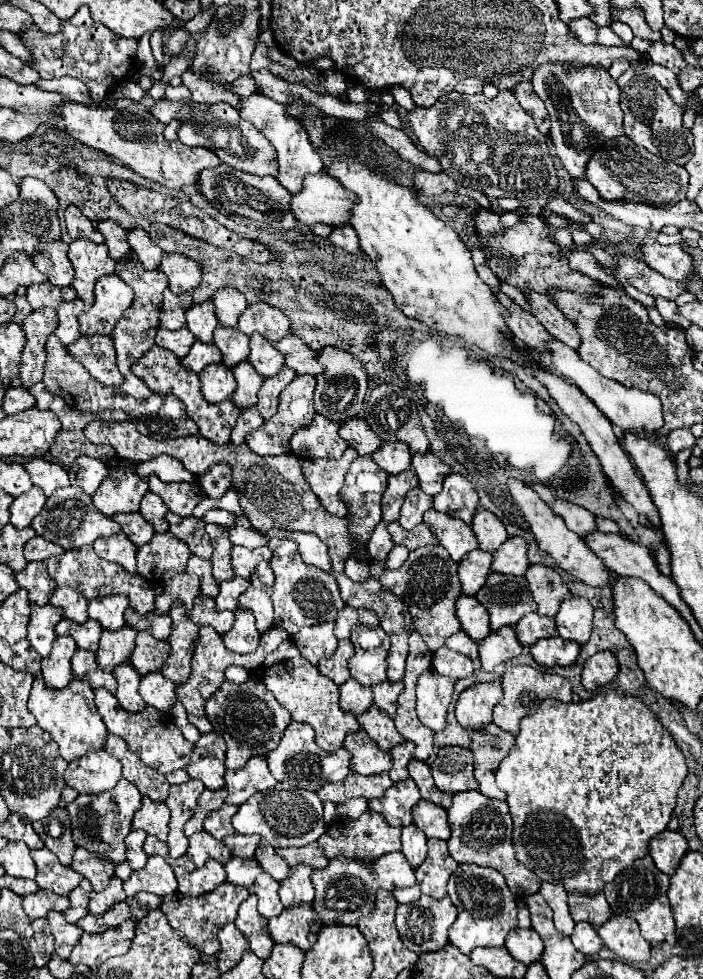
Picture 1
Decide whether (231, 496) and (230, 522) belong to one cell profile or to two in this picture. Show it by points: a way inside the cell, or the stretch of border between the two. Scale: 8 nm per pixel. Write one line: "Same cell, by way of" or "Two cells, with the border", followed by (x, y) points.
Two cells, with the border (202, 519), (202, 516), (208, 510), (215, 509), (226, 510), (226, 512), (231, 512), (238, 517)

